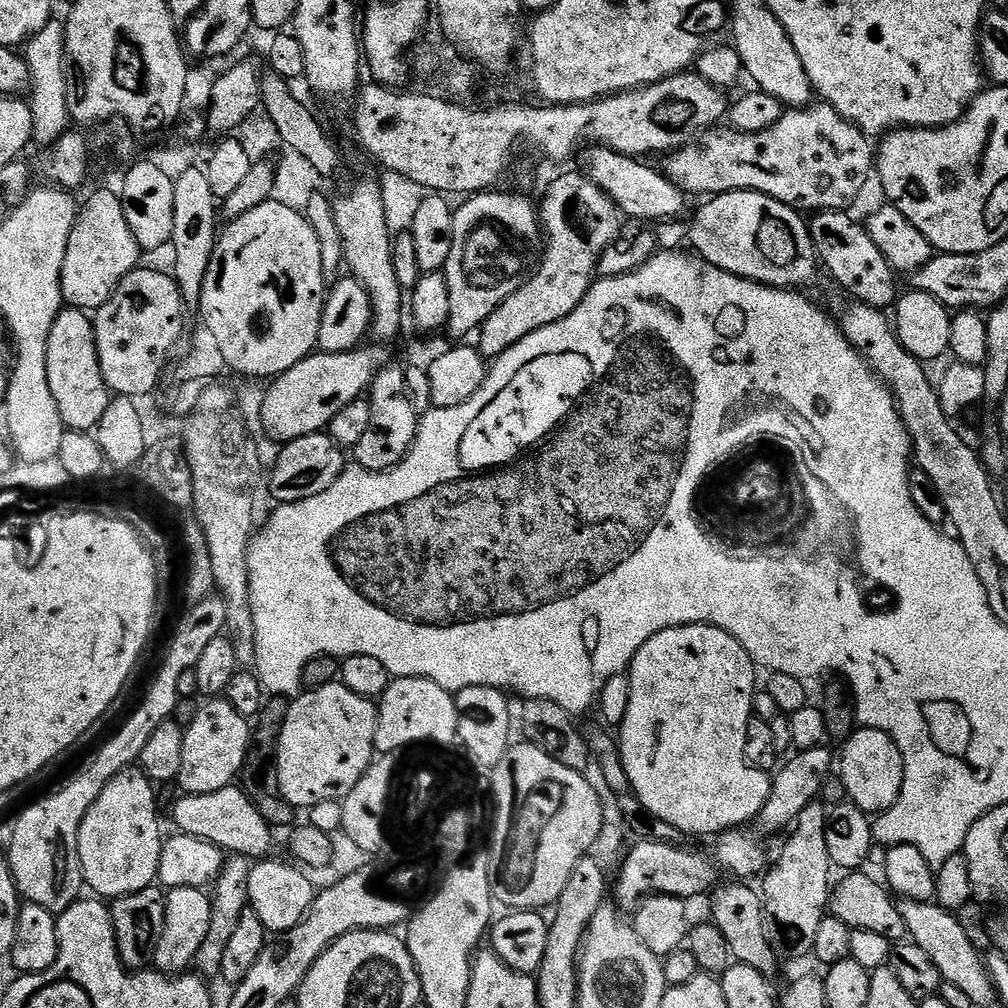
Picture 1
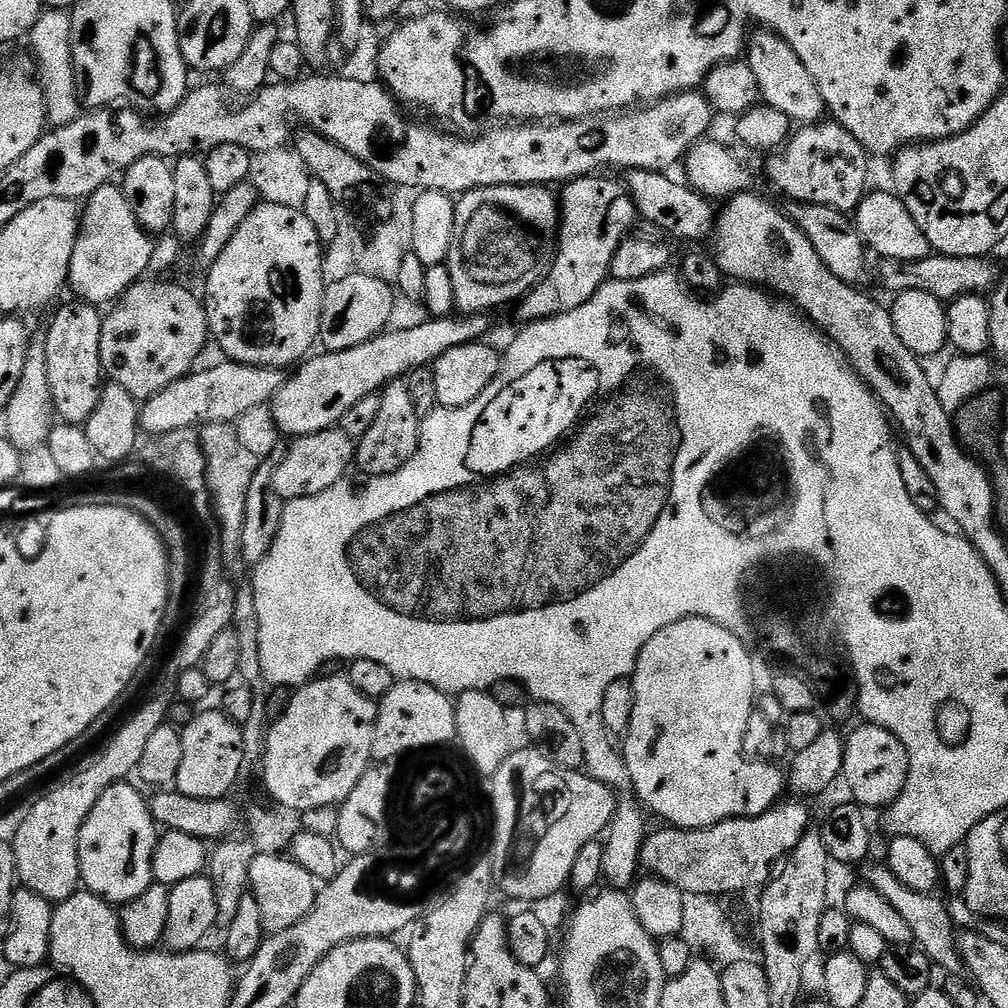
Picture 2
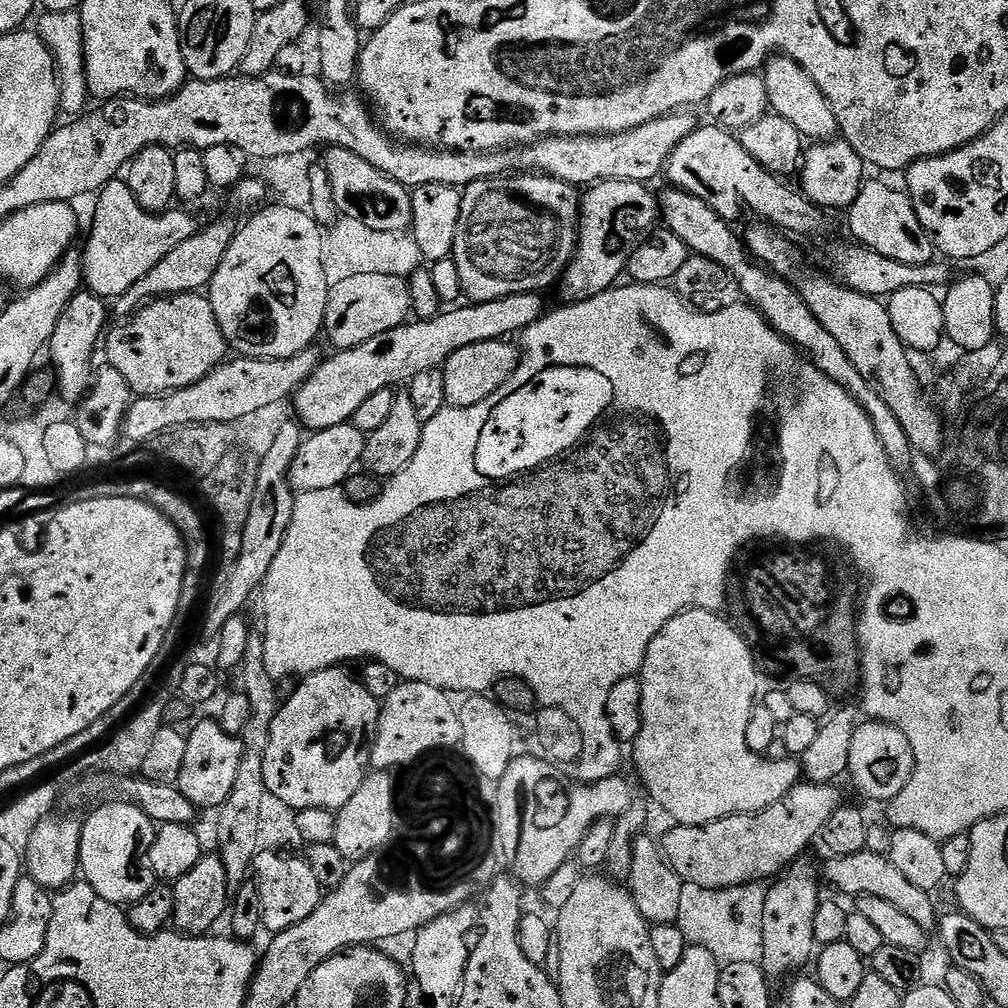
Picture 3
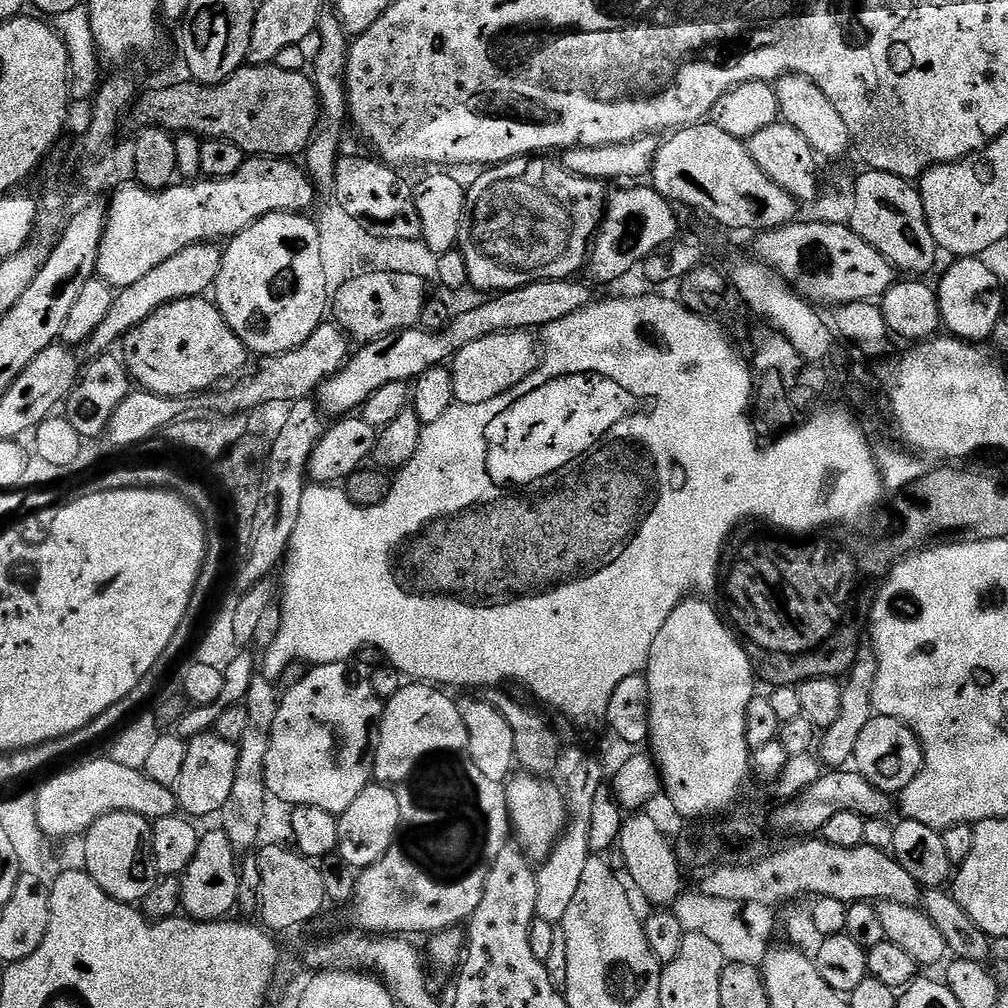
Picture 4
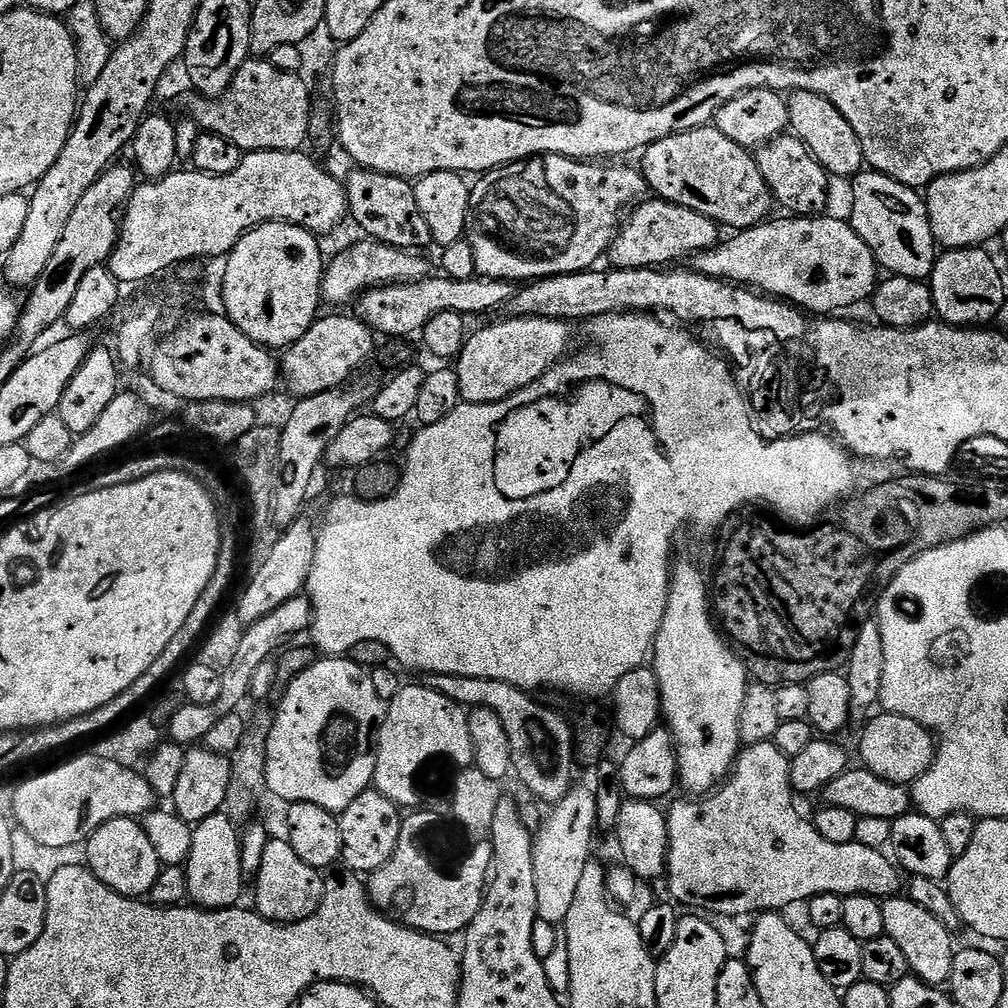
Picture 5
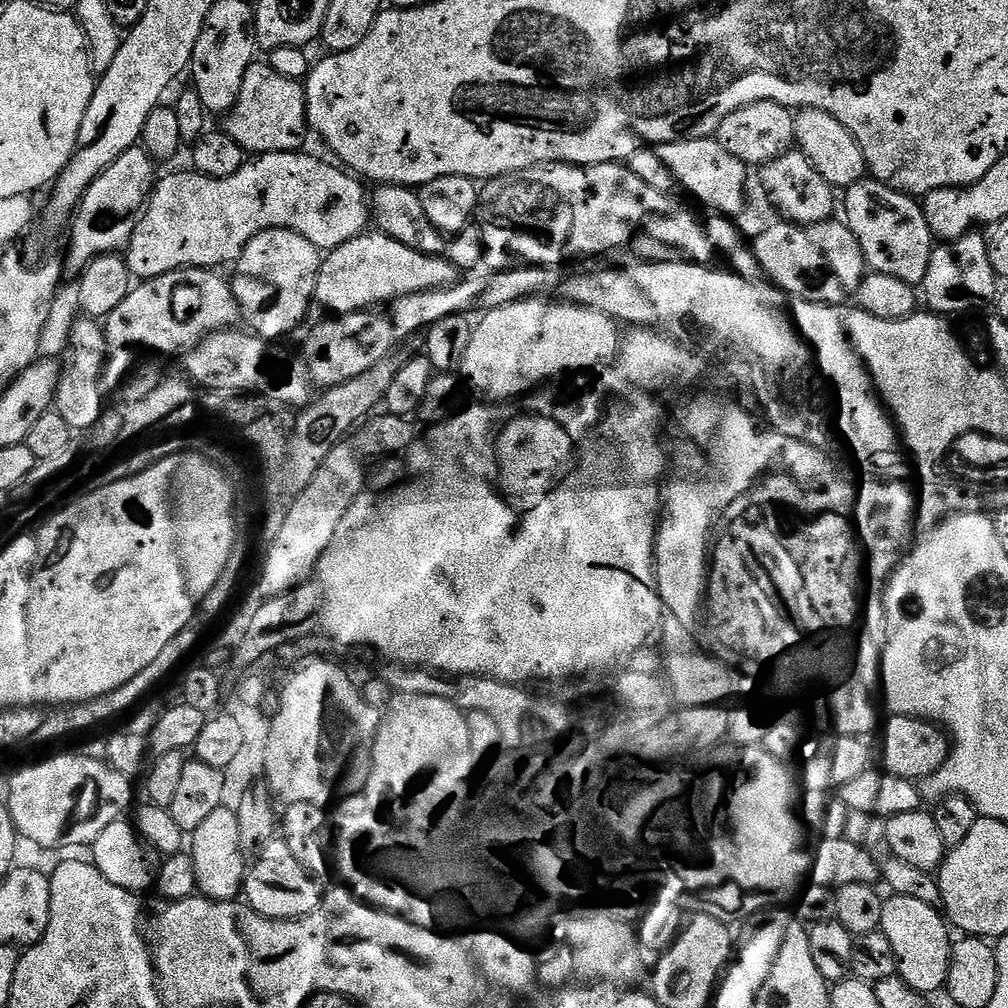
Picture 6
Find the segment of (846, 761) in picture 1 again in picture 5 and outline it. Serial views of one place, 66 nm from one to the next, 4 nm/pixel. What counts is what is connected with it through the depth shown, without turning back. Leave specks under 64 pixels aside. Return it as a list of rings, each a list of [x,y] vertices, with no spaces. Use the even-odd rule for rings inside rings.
[[[886,711],[879,715],[865,726],[860,736],[859,763],[878,774],[878,778],[886,778],[886,782],[911,786],[919,776],[926,774],[926,770],[930,770],[936,757],[937,741],[928,729],[910,718]]]

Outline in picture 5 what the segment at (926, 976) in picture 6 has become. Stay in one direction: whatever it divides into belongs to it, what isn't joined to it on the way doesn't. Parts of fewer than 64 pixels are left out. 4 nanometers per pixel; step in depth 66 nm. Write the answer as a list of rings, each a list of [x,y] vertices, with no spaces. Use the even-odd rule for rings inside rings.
[[[897,894],[883,901],[882,922],[884,935],[894,938],[902,954],[906,954],[911,975],[925,980],[927,984],[947,985],[954,955],[953,933],[938,917],[930,914],[930,910],[922,910],[922,906],[918,906],[918,902],[909,900],[907,895]]]

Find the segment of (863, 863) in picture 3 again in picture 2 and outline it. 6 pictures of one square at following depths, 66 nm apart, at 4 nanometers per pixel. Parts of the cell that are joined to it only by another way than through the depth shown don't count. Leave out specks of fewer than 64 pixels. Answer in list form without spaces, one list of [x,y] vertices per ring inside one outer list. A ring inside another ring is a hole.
[[[880,862],[873,868],[867,868],[863,869],[863,871],[865,870],[864,876],[862,876],[863,883],[867,884],[869,888],[878,890],[878,894],[882,894],[882,898],[886,898],[886,902],[890,902],[890,906],[894,906],[894,910],[898,910],[898,914],[902,914],[906,926],[910,926],[916,947],[932,959],[933,965],[940,967],[941,964],[942,967],[949,968],[947,970],[949,973],[959,973],[962,965],[960,956],[956,952],[958,928],[952,925],[952,916],[948,913],[947,906],[939,900],[939,895],[910,890],[910,886],[902,886],[902,882],[898,882],[898,878],[894,878],[887,863]]]

